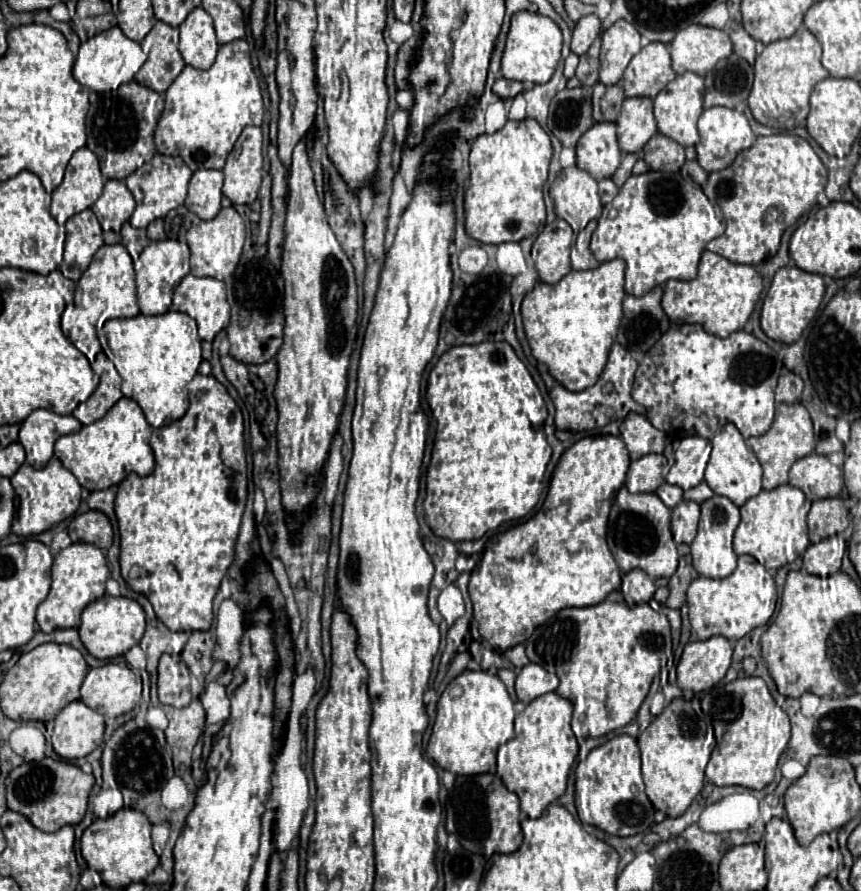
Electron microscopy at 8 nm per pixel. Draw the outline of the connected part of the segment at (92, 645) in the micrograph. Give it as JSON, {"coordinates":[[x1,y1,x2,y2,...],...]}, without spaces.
{"coordinates":[[103,595,101,599,89,603,81,613,79,635,83,645,95,659,113,659,123,655,141,641,143,631,145,631,145,611,137,601,127,597]]}

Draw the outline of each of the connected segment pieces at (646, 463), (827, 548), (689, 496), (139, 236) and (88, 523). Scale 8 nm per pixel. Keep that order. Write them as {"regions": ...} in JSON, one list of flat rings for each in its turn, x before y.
{"regions":[[[643,455,637,461,631,461,625,487,629,493,647,493,655,491,664,481,670,470,668,461,663,455]],[[839,537,823,539,817,545,809,545,803,555,803,569,817,577,835,575,841,569,841,559,845,555,845,543]],[[701,483,701,485,697,485,697,489,687,489,687,491,683,493,683,497,685,497,687,501,695,501,695,503,701,503,701,501,709,499,711,495,713,495,713,491,709,489,707,483]],[[129,223,123,225,121,229,121,243,123,247,129,251,129,255,135,259,139,257,139,253,149,245,149,237,145,233,145,229,133,229]],[[97,511,77,515,69,523,67,531,69,531,69,537,73,541,97,545,101,551,107,551,111,547,111,543,113,543,111,523,103,513,97,513]]]}

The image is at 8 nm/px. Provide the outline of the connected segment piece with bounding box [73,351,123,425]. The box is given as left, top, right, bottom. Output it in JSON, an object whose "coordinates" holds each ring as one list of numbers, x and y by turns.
{"coordinates":[[100,351,95,361,89,362,93,371,99,376,99,384,93,395,73,411,74,417,83,425,101,419,123,397,121,376,104,352]]}

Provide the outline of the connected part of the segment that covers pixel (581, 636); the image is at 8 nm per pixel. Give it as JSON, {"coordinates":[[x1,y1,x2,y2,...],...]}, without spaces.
{"coordinates":[[613,591,605,601,597,605,561,609,557,615,535,629,535,633,527,639,525,649,529,661,551,663,555,667,555,673,561,681,557,693,573,703,573,733,577,739,583,739,601,737,633,721,651,687,653,677,659,673,659,649,663,645,671,645,671,629,667,617,653,611,647,603,627,607,621,599,621,593]]}

